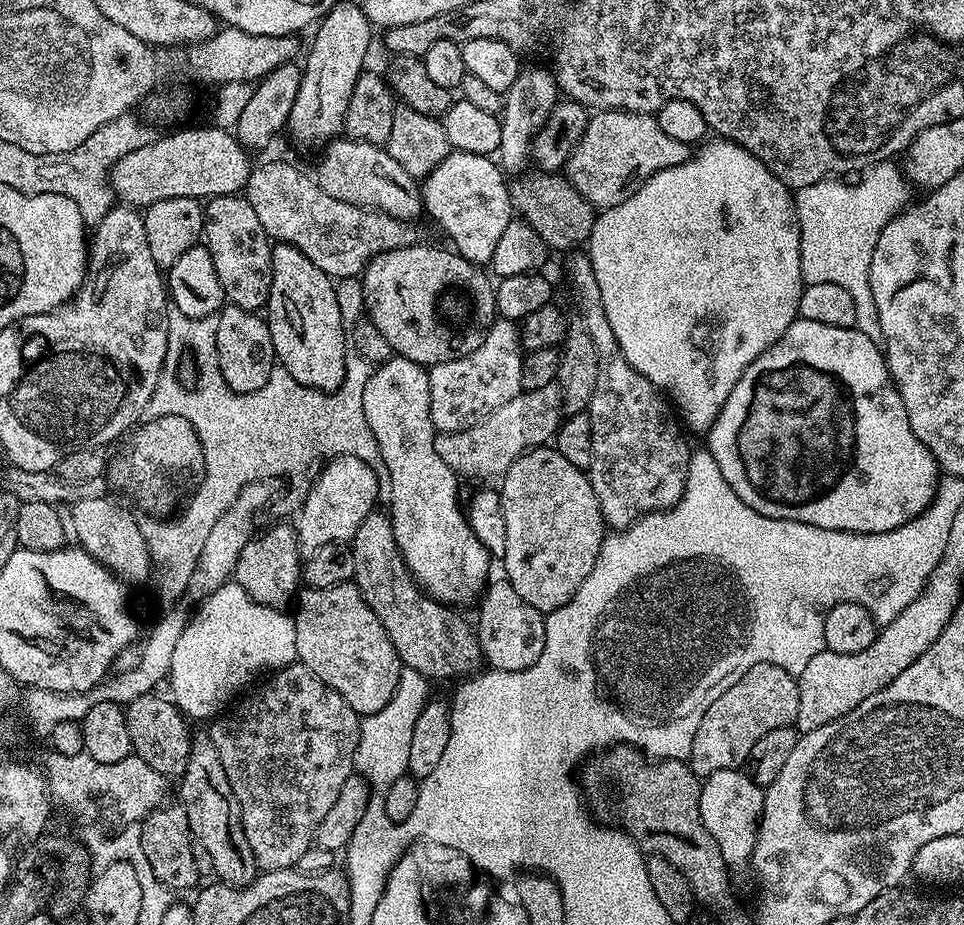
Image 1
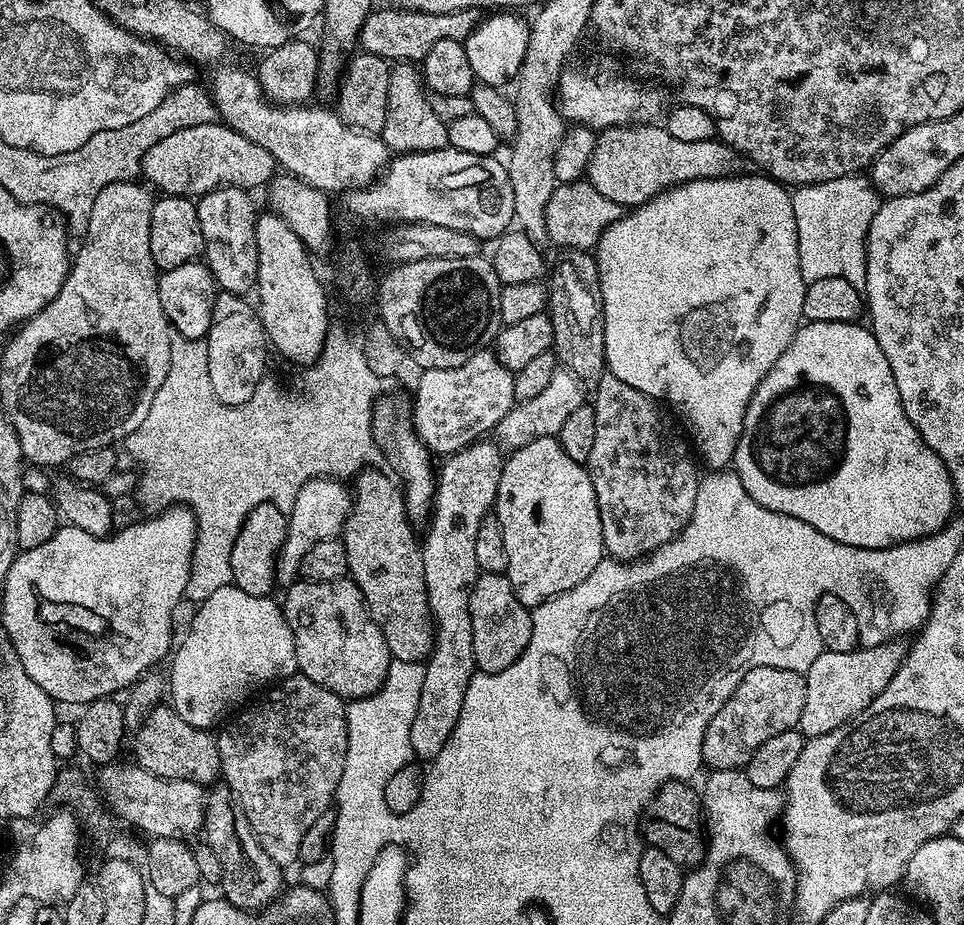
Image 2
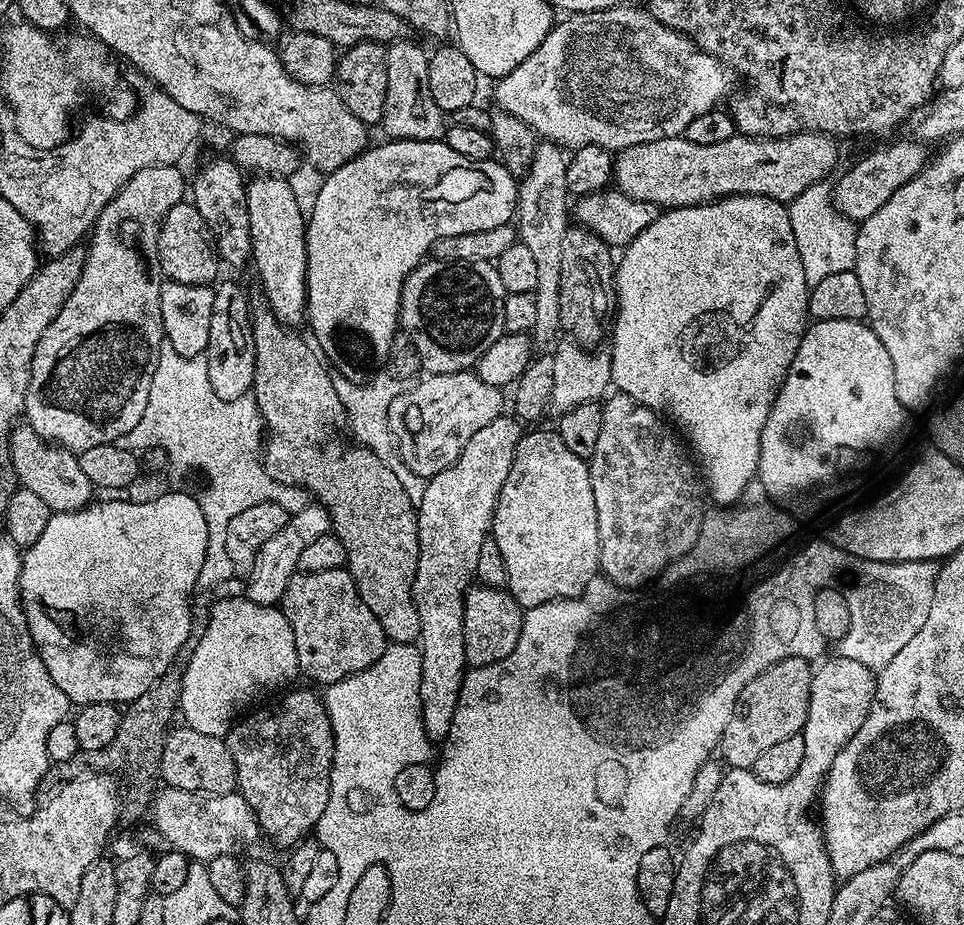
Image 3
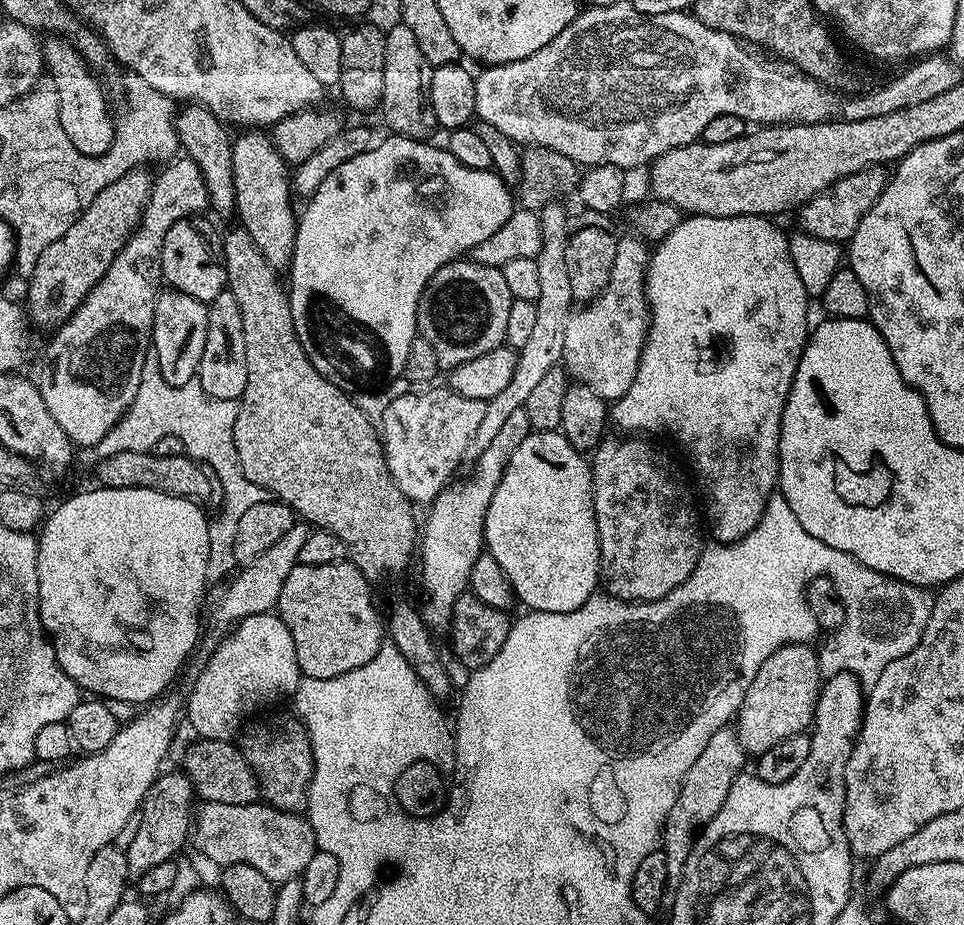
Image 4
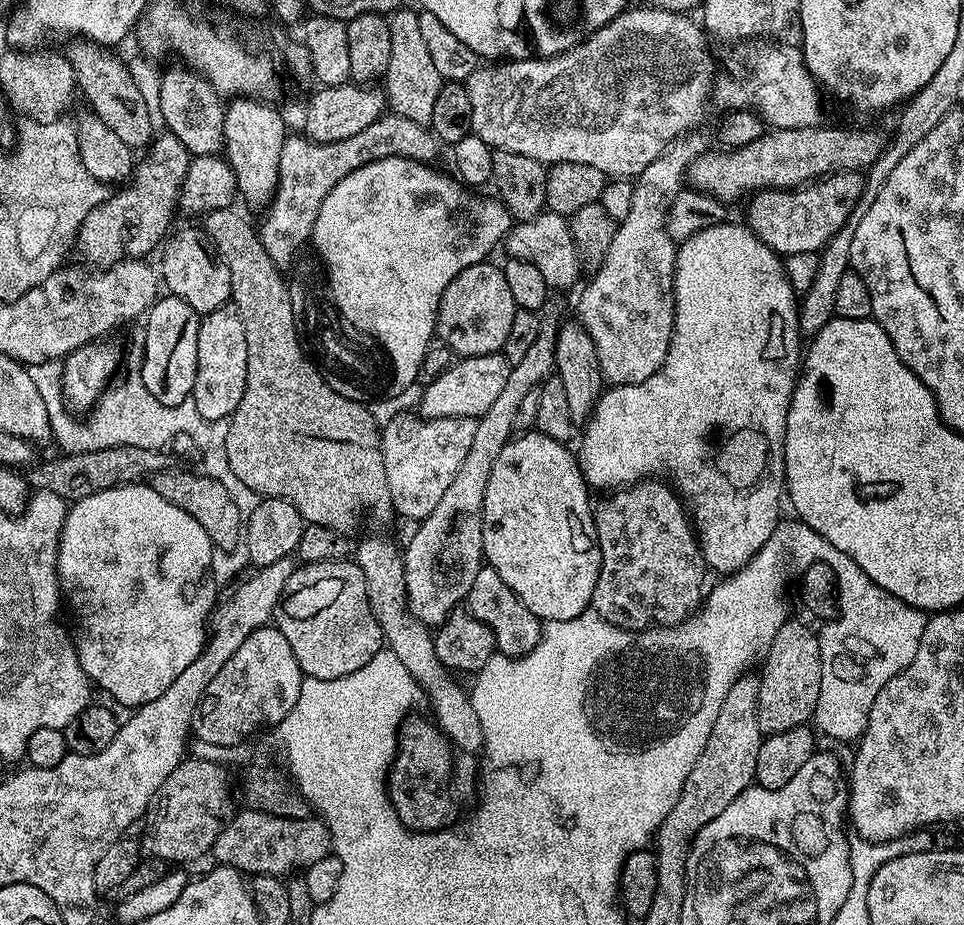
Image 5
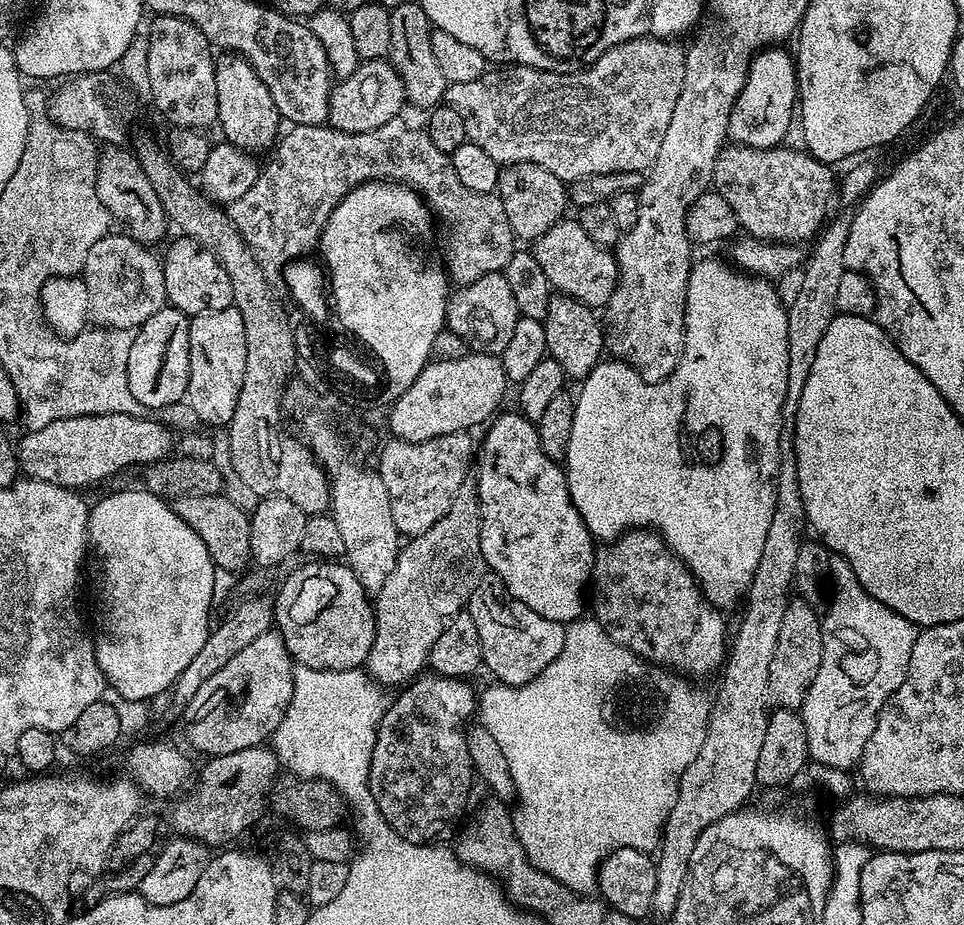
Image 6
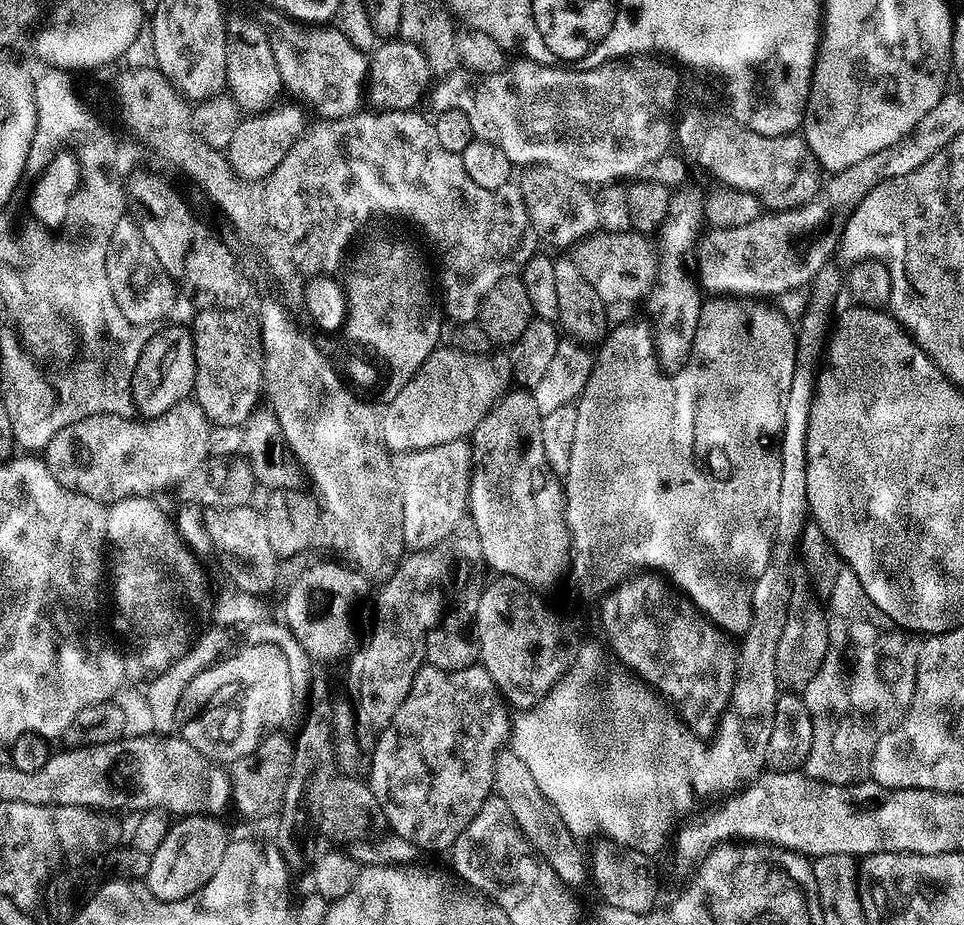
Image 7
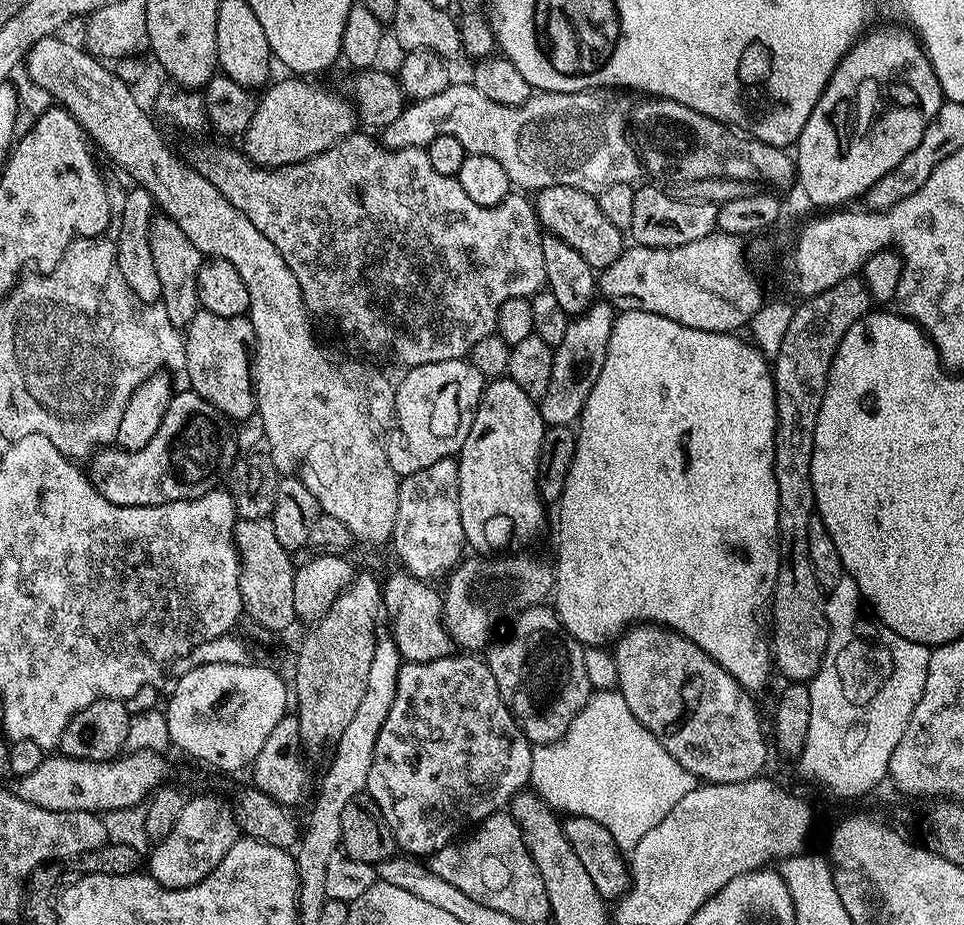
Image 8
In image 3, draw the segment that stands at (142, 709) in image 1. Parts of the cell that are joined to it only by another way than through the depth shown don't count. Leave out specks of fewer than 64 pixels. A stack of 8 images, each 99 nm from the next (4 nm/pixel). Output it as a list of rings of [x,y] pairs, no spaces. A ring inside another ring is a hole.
[[[187,726],[179,727],[173,727],[164,737],[159,779],[164,780],[167,787],[178,790],[194,790],[223,796],[227,792],[237,791],[236,767],[227,743],[221,737],[198,734],[198,730]]]

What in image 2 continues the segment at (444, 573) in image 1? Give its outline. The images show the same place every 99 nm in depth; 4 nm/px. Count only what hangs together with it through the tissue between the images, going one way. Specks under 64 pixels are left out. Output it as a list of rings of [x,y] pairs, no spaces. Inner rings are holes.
[[[387,398],[377,400],[372,413],[372,433],[375,434],[378,446],[383,450],[384,457],[392,464],[392,471],[402,485],[404,505],[408,511],[409,520],[424,522],[431,517],[432,500],[436,497],[433,457],[413,430],[412,421],[405,415],[405,412],[405,405],[403,408],[396,400],[387,400]],[[403,412],[404,416],[400,416]]]

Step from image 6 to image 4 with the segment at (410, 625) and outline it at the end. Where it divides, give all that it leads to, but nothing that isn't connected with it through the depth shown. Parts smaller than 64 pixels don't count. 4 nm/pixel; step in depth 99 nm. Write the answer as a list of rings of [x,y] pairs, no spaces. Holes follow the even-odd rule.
[[[553,202],[545,205],[538,212],[540,225],[542,226],[542,250],[536,256],[539,273],[539,293],[535,301],[538,310],[538,318],[526,342],[526,346],[518,349],[514,374],[510,377],[510,382],[506,385],[506,390],[499,394],[494,394],[494,398],[486,401],[486,414],[482,417],[482,423],[478,426],[478,434],[468,447],[468,456],[475,458],[481,456],[498,438],[498,432],[502,430],[502,425],[508,420],[514,410],[523,408],[526,398],[530,398],[530,393],[534,391],[536,384],[545,374],[557,368],[563,361],[564,347],[566,346],[566,322],[570,314],[574,311],[574,301],[570,290],[570,274],[566,271],[566,238],[568,237],[569,209],[562,206],[563,203]]]

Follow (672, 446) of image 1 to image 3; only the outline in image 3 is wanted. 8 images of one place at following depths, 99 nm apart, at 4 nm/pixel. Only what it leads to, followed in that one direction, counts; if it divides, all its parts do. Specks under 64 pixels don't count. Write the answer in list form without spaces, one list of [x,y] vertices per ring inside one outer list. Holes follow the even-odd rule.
[[[617,391],[615,395],[609,395],[603,401],[602,430],[594,446],[594,454],[588,461],[590,486],[594,486],[594,510],[598,510],[600,572],[619,588],[640,590],[643,584],[648,586],[659,581],[664,571],[675,560],[681,560],[698,542],[706,515],[706,496],[689,449],[669,427],[665,417],[652,408],[642,406],[625,392]]]

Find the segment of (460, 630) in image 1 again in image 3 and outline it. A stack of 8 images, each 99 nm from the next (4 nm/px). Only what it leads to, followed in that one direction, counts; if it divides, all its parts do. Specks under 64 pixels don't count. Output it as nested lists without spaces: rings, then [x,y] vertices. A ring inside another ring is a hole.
[[[253,307],[251,314],[254,382],[250,395],[258,406],[260,417],[264,419],[266,439],[262,444],[262,459],[266,474],[272,480],[303,490],[307,495],[309,492],[312,495],[309,497],[315,503],[328,509],[332,523],[330,531],[339,538],[342,546],[346,546],[346,567],[358,586],[358,594],[362,594],[362,602],[370,606],[374,618],[378,618],[378,626],[382,626],[391,643],[416,644],[420,639],[418,610],[412,601],[414,574],[418,570],[420,553],[416,505],[410,502],[406,490],[402,490],[402,482],[394,478],[394,470],[390,470],[390,466],[386,466],[386,462],[382,462],[376,452],[361,448],[355,442],[339,444],[336,440],[328,440],[328,436],[335,434],[336,428],[345,427],[346,417],[340,392],[336,388],[337,381],[318,355],[317,349],[296,333],[299,331],[278,322],[268,307]]]

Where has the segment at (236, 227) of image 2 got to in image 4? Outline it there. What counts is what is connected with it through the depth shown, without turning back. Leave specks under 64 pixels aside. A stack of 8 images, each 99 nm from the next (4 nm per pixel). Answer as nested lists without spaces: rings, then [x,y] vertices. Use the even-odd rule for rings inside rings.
[[[185,103],[176,114],[176,133],[180,139],[180,148],[186,156],[197,163],[202,178],[205,179],[208,208],[220,216],[232,216],[236,199],[234,198],[234,166],[232,165],[233,137],[228,136],[229,129],[210,110],[200,104]]]

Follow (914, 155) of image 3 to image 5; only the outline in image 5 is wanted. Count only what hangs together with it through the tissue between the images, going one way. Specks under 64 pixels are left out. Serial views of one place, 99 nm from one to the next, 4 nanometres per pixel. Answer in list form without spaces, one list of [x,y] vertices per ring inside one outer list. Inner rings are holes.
[[[856,170],[831,172],[828,176],[801,184],[799,188],[766,188],[757,191],[747,201],[746,224],[758,239],[766,242],[766,246],[770,246],[770,250],[781,257],[803,252],[819,253],[826,241],[838,234],[863,193],[864,176]]]

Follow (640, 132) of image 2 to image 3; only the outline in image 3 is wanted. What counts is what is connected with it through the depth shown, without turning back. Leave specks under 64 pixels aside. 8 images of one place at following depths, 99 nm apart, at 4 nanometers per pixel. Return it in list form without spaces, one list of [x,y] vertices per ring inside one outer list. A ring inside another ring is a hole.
[[[795,132],[792,136],[757,138],[735,134],[726,142],[714,146],[698,146],[683,136],[662,138],[658,142],[646,142],[630,146],[614,160],[614,184],[631,200],[650,202],[661,209],[689,208],[695,204],[710,204],[726,196],[765,196],[790,202],[810,186],[827,181],[828,175],[840,160],[840,148],[833,137],[824,132]]]

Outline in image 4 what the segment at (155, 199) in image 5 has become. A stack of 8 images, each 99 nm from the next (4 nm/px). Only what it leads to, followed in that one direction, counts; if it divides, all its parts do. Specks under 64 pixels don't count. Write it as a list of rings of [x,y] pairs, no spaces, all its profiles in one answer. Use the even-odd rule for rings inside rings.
[[[145,167],[135,168],[104,187],[70,226],[70,230],[42,250],[38,266],[27,281],[26,315],[33,325],[41,324],[51,329],[66,323],[88,297],[93,286],[103,278],[106,270],[110,270],[110,264],[139,224],[148,204],[154,178],[147,172]]]

